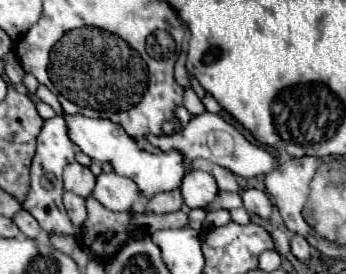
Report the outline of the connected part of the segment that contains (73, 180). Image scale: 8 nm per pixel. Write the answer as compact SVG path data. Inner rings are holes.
M70 163L64 169L64 189L72 191L80 197L88 197L94 189L94 181L96 177L92 175L92 171L80 163Z

